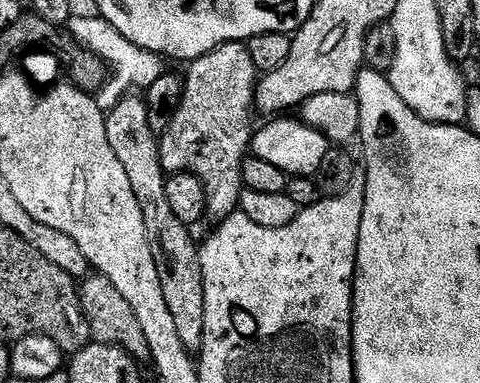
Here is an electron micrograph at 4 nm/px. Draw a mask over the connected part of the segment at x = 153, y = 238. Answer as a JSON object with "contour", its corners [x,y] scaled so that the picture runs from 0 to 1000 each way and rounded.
{"contour":[[[258,251],[221,290],[223,352],[227,386],[244,397],[244,418],[252,418],[260,452],[269,460],[269,480],[277,491],[277,512],[285,512],[285,533],[294,533],[294,564],[302,564],[306,598],[306,634],[319,658],[319,679],[327,689],[327,721],[335,721],[335,762],[344,770],[344,796],[360,825],[377,898],[400,919],[423,909],[427,877],[427,742],[419,721],[419,679],[415,676],[415,642],[398,624],[400,603],[377,574],[369,574],[356,551],[352,522],[344,514],[344,480],[348,465],[335,418],[331,415],[331,360],[310,334],[310,298],[306,269],[296,253]]]}

